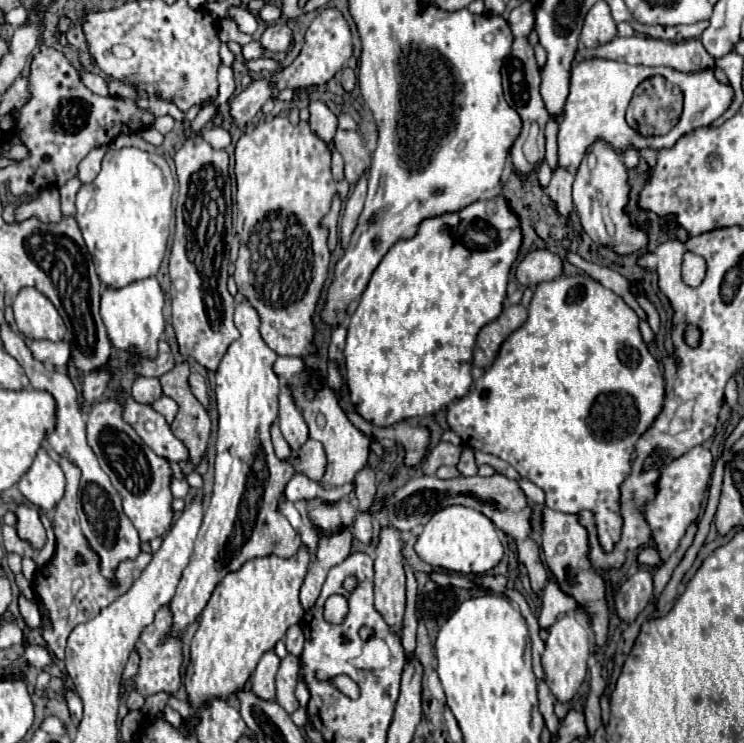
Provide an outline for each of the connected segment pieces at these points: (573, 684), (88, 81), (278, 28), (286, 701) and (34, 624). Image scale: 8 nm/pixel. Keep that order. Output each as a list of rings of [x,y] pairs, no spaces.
[[[573,614],[557,620],[549,628],[549,638],[545,640],[545,652],[543,652],[541,662],[543,662],[543,670],[545,670],[545,680],[557,702],[561,702],[561,704],[569,702],[575,696],[575,692],[579,690],[579,686],[583,684],[583,680],[587,676],[589,654],[591,654],[591,650],[589,650],[587,630],[575,620]]]
[[[79,70],[79,76],[81,76],[81,82],[85,82],[85,86],[89,90],[93,90],[99,96],[109,96],[107,82],[105,82],[105,78],[101,74],[97,74],[95,70]]]
[[[277,22],[277,24],[267,26],[259,42],[269,52],[287,52],[287,48],[291,46],[291,38],[293,38],[291,28],[283,22]]]
[[[285,656],[281,660],[279,672],[277,672],[277,702],[291,714],[299,708],[299,702],[295,698],[295,686],[297,686],[297,672],[299,672],[299,658],[297,656]]]
[[[20,594],[18,606],[20,615],[25,618],[25,622],[27,622],[27,626],[29,626],[29,628],[38,628],[41,626],[42,618],[40,612],[32,601]]]

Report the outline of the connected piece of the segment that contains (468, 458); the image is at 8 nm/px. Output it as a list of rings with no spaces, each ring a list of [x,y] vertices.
[[[465,448],[465,450],[461,452],[461,460],[459,460],[457,468],[461,470],[461,474],[463,474],[463,476],[475,476],[475,474],[477,474],[477,464],[475,464],[473,450]]]

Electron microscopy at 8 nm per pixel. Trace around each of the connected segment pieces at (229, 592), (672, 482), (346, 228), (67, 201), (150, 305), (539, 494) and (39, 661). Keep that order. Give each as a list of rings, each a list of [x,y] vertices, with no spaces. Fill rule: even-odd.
[[[303,544],[287,560],[275,554],[251,558],[215,586],[191,642],[191,662],[185,678],[191,704],[201,706],[211,698],[227,700],[227,696],[233,696],[247,684],[259,658],[267,650],[273,650],[289,626],[299,624],[305,614],[299,602],[299,588],[309,570],[309,562],[309,550]]]
[[[695,446],[693,450],[689,450],[679,458],[673,458],[659,470],[661,476],[657,482],[657,494],[649,504],[641,508],[641,514],[651,528],[651,536],[661,554],[661,560],[667,560],[677,550],[679,540],[685,536],[687,526],[693,520],[697,520],[701,512],[701,500],[711,480],[711,472],[713,472],[713,456],[703,446]]]
[[[363,176],[357,182],[357,186],[353,188],[353,192],[351,192],[351,196],[347,198],[347,204],[345,204],[343,222],[341,222],[341,246],[343,246],[343,250],[349,246],[351,234],[357,228],[357,220],[359,220],[359,214],[363,210],[365,196],[367,196],[367,176]]]
[[[71,178],[65,186],[59,188],[61,192],[61,208],[63,208],[63,216],[75,216],[75,194],[81,188],[79,178]]]
[[[155,276],[131,282],[123,288],[107,286],[101,294],[101,318],[107,326],[107,334],[113,346],[119,350],[135,348],[135,354],[145,358],[155,358],[157,340],[165,330],[161,310],[163,310],[163,290]]]
[[[527,478],[519,480],[519,484],[521,484],[521,490],[525,492],[525,496],[527,496],[529,500],[533,500],[535,504],[543,504],[545,494],[543,494],[543,490],[541,490],[539,486],[535,486],[535,484],[533,484],[533,482],[529,482]]]
[[[29,646],[25,652],[25,662],[43,670],[47,664],[53,662],[53,656],[45,646]]]

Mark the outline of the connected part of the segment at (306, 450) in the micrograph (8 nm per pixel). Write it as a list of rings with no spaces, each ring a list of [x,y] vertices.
[[[307,440],[297,452],[291,454],[289,462],[293,464],[295,472],[311,480],[321,480],[321,476],[325,474],[325,466],[327,466],[325,450],[321,442],[315,442],[315,440]]]

